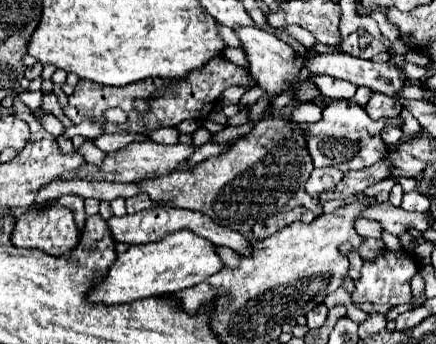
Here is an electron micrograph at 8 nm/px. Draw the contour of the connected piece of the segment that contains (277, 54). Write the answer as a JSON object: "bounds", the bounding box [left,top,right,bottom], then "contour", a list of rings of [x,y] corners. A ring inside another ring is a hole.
{"bounds":[237,27,321,103],"contour":[[[241,27],[237,31],[237,35],[243,41],[243,49],[251,63],[251,77],[257,81],[257,85],[263,91],[267,91],[269,95],[281,95],[281,93],[293,91],[293,99],[299,103],[311,103],[321,95],[319,89],[315,85],[311,85],[309,81],[297,83],[299,67],[295,65],[295,51],[287,43],[281,43],[275,35],[255,29],[255,27]]]}

